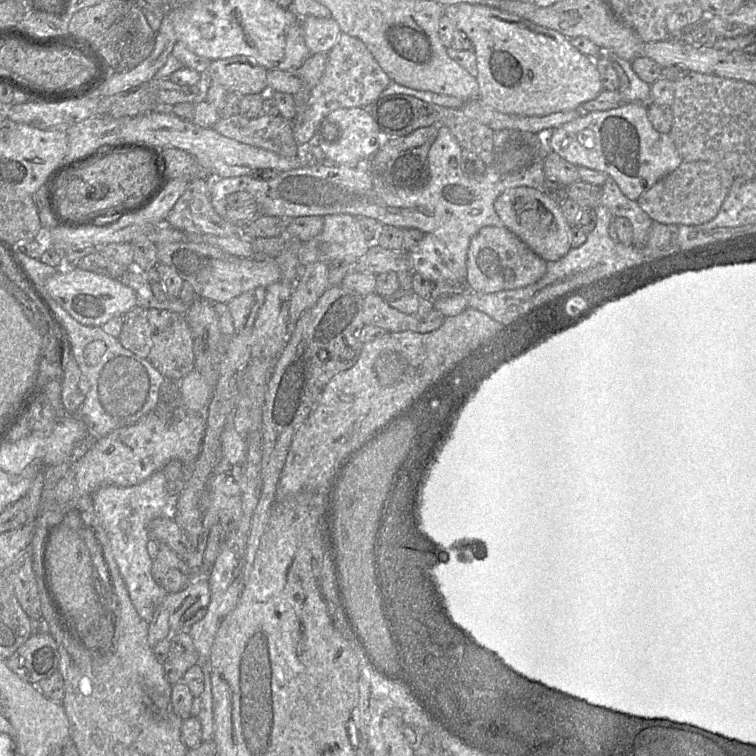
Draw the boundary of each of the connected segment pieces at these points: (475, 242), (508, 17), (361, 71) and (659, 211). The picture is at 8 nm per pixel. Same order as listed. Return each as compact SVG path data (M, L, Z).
M484 226L471 238L466 259L465 287L471 292L495 293L525 287L546 272L547 262L505 226Z
M462 2L446 8L447 11L452 11L455 27L464 32L473 43L478 69L476 79L479 98L499 112L519 116L546 116L560 111L576 110L604 90L595 61L581 53L569 38L558 31L538 26L488 5Z
M341 32L335 45L327 53L326 68L318 84L310 90L305 104L292 120L292 131L297 144L306 147L318 136L325 117L339 108L369 108L391 82L366 45L353 36Z
M705 161L682 162L677 169L643 192L636 201L653 221L699 225L717 215L734 182L735 178L716 164Z

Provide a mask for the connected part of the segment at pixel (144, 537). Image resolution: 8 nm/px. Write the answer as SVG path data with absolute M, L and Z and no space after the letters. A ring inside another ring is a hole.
M162 470L154 472L143 482L132 486L107 485L97 489L92 495L93 512L97 522L105 530L114 559L126 584L129 598L139 616L149 622L160 603L169 594L152 576L152 563L147 552L149 534L147 524L161 516L161 511L169 496L168 481Z

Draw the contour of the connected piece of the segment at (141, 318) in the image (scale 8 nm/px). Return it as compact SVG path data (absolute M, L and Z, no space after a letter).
M136 305L122 316L123 326L118 336L121 345L141 358L147 358L150 350L150 326L147 310Z

